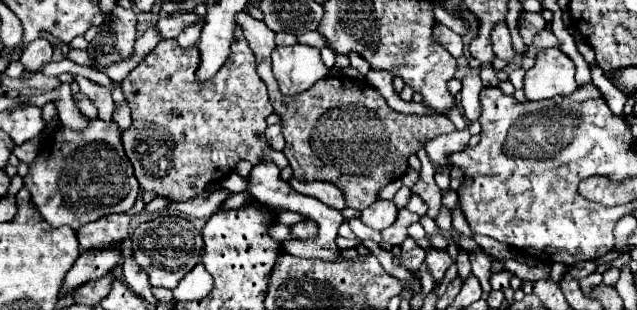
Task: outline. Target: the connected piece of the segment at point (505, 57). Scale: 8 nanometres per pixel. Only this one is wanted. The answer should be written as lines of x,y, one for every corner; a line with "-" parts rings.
496,25
496,29
492,31
492,47
498,59
512,63
516,57
516,51
512,47
512,39
510,39
510,31
506,25

